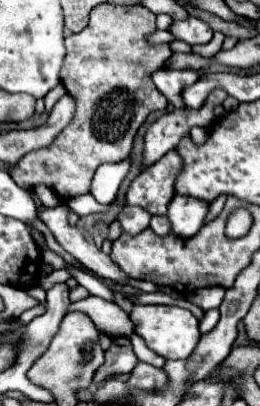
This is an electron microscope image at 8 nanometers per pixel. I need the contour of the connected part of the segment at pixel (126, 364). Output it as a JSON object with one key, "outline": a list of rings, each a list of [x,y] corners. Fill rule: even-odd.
{"outline":[[[113,338],[111,348],[105,352],[105,362],[95,372],[95,376],[91,380],[91,386],[97,388],[105,380],[109,380],[111,376],[129,374],[135,368],[135,362],[137,362],[137,356],[135,356],[135,352],[131,348],[129,338]]]}

